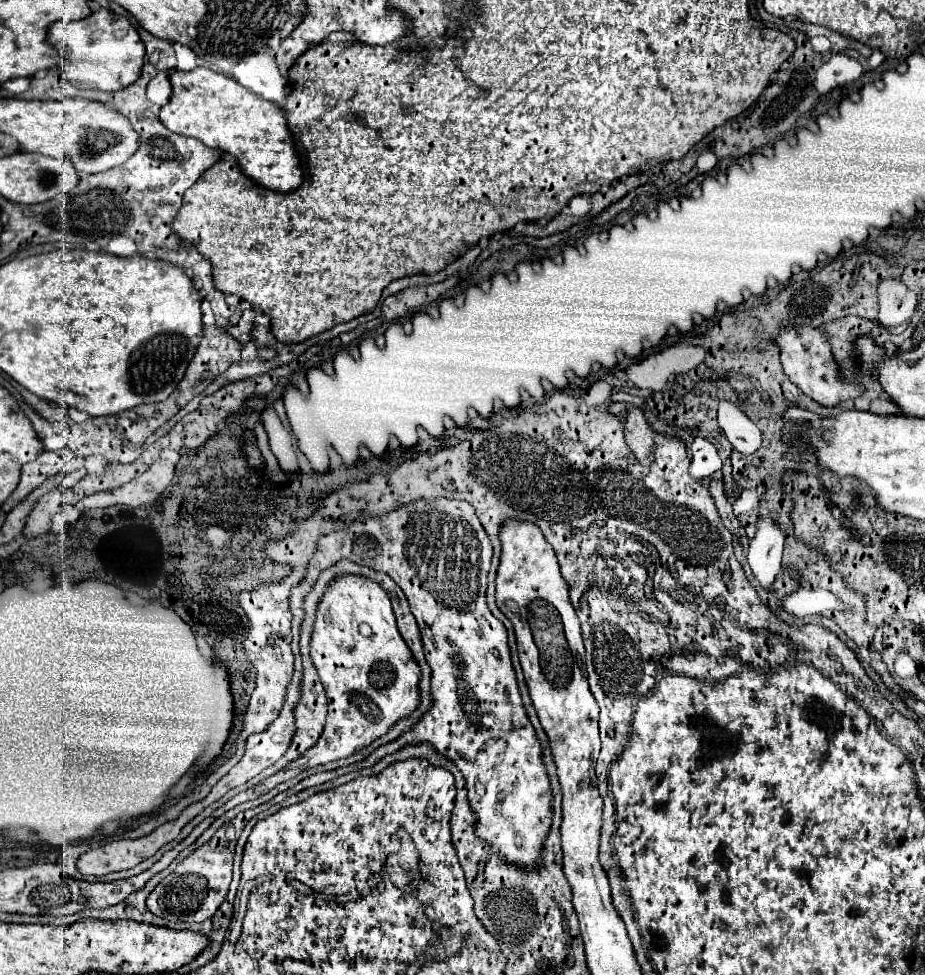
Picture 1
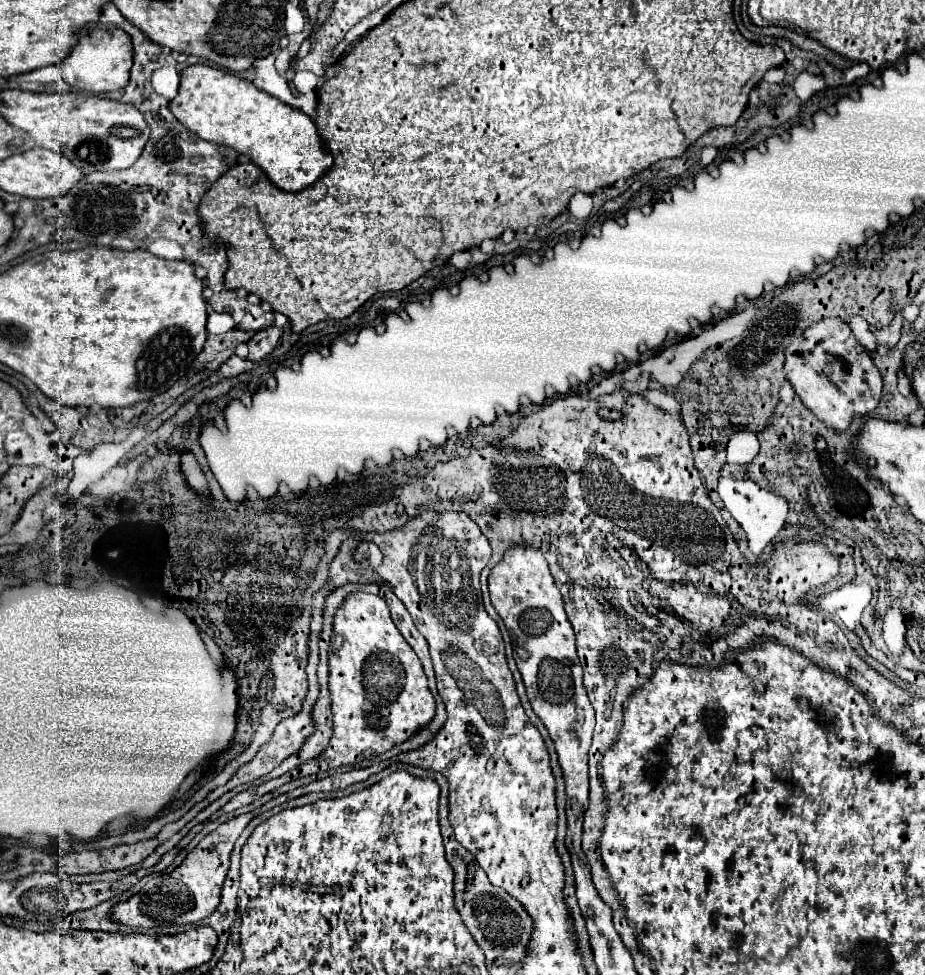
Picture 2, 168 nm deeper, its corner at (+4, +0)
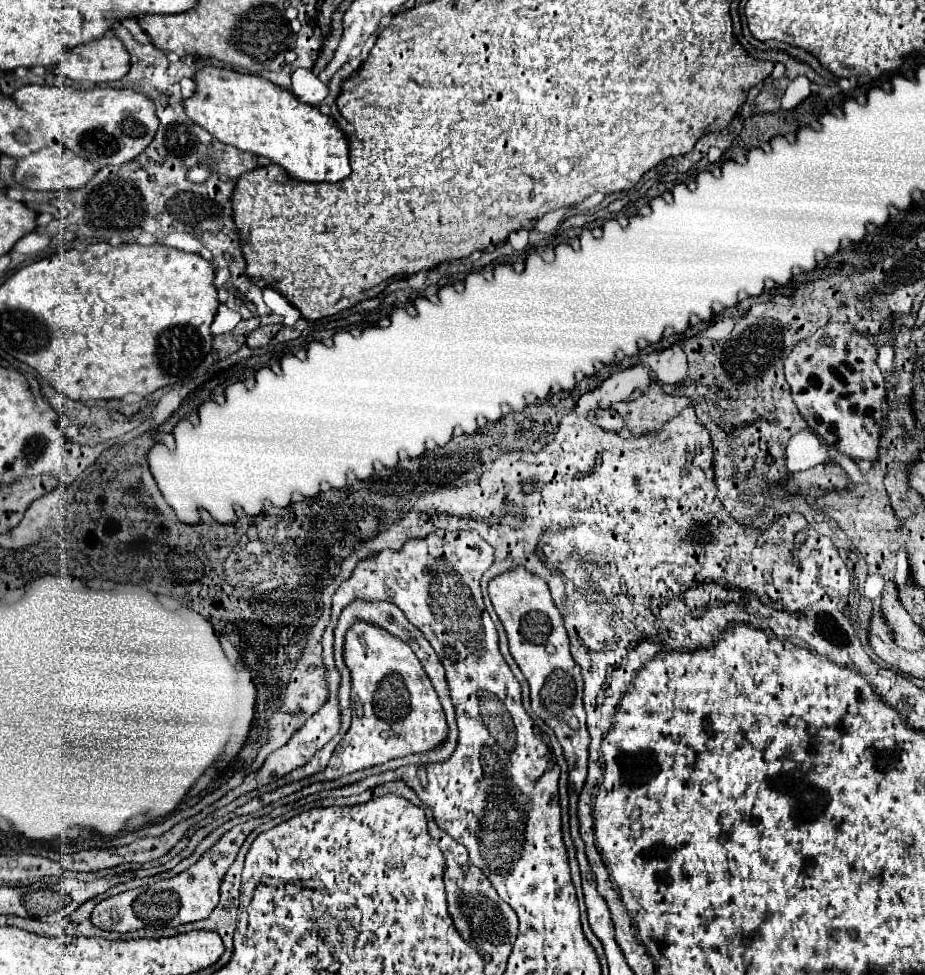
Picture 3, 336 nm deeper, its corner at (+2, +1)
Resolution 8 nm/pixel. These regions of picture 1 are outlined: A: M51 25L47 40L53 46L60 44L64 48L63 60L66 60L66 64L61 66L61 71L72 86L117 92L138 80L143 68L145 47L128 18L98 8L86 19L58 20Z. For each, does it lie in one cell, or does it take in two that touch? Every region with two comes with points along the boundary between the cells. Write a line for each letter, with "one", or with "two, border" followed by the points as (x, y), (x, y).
A: one

